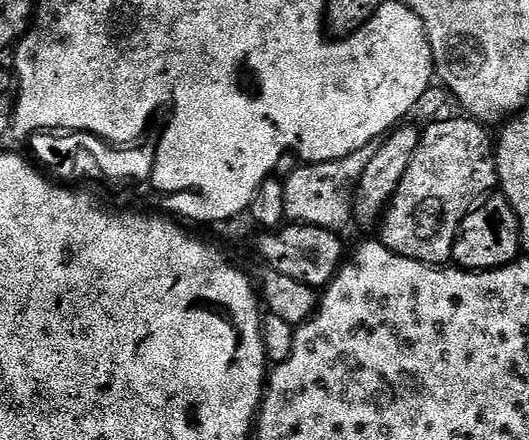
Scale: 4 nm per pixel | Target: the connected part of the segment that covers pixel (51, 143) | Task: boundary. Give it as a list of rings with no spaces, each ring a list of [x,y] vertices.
[[[40,131],[31,135],[28,140],[28,146],[31,147],[33,158],[41,165],[46,165],[50,171],[49,174],[57,180],[68,181],[76,167],[76,155],[78,148],[90,155],[98,167],[99,171],[108,179],[114,181],[146,181],[153,178],[155,157],[157,155],[157,142],[155,140],[145,140],[139,145],[129,147],[119,147],[111,145],[105,140],[96,138],[92,134],[77,131]]]

